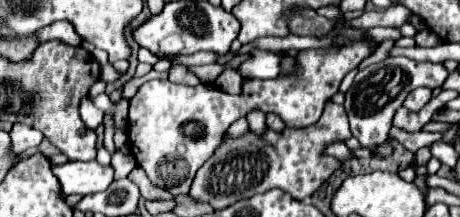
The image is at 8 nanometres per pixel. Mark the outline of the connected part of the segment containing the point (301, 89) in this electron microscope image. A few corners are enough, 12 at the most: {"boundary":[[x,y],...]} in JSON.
{"boundary":[[396,28],[300,50],[286,76],[142,84],[132,154],[158,188],[188,194],[232,122],[274,112],[316,124],[342,78]]}

